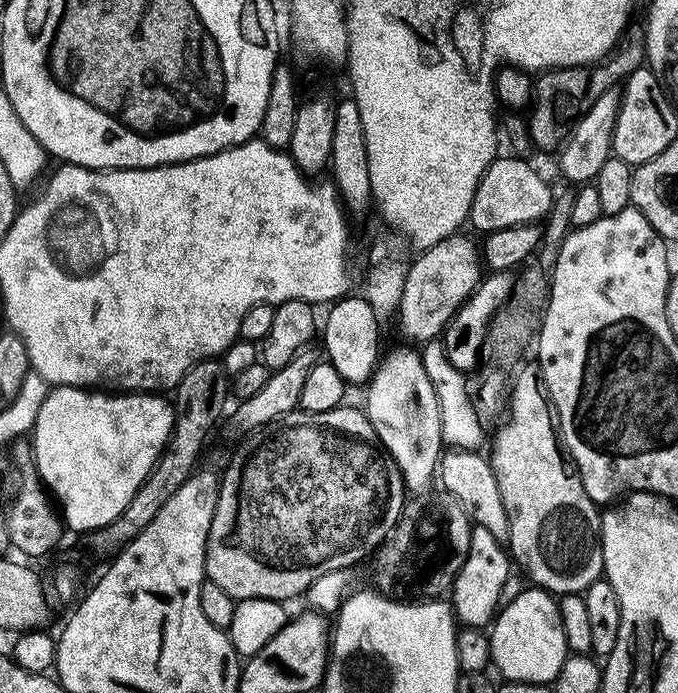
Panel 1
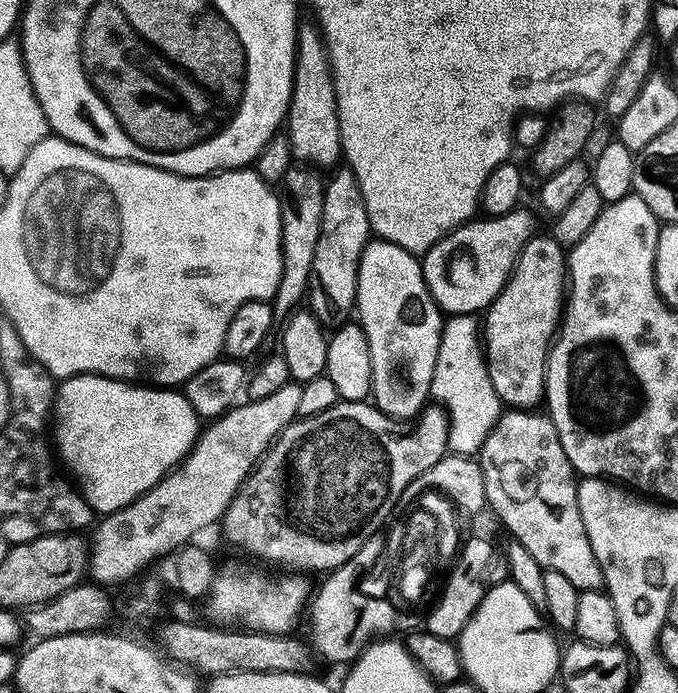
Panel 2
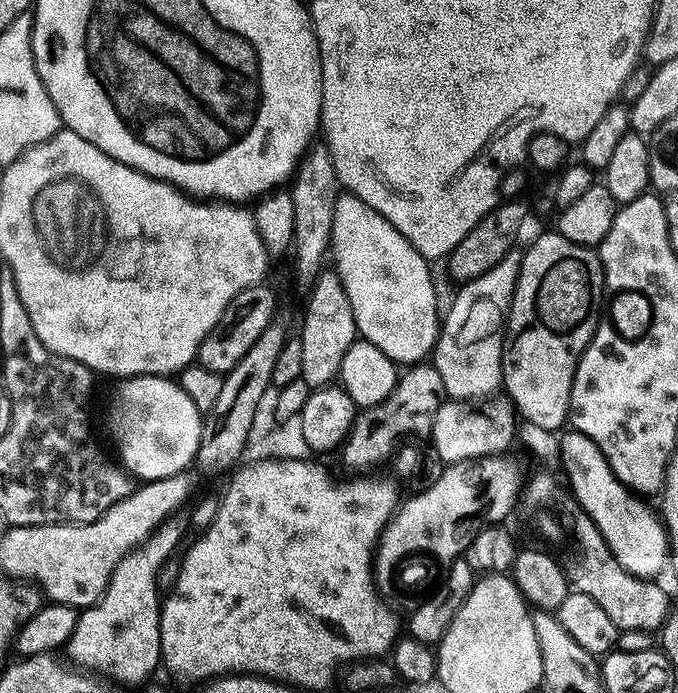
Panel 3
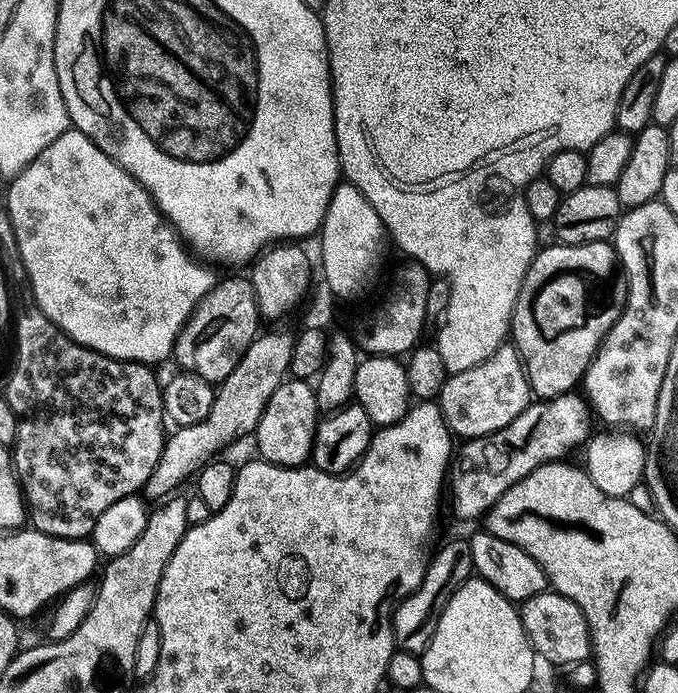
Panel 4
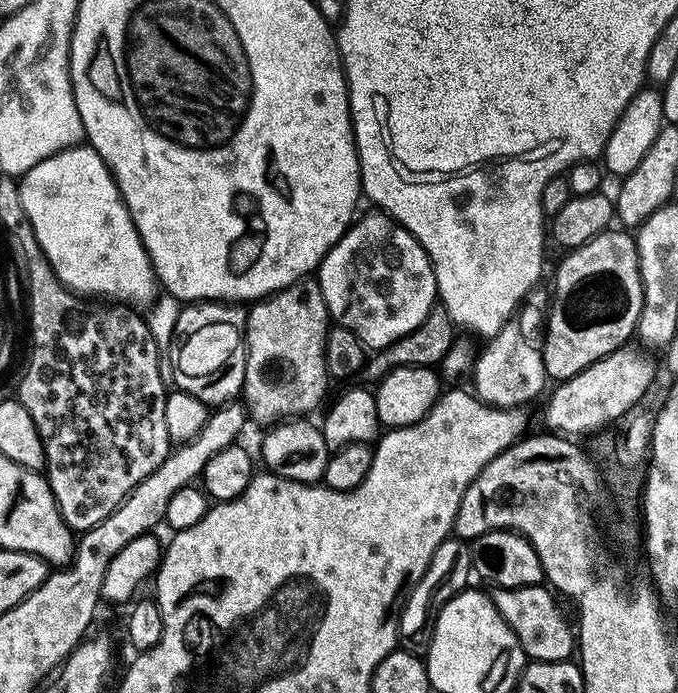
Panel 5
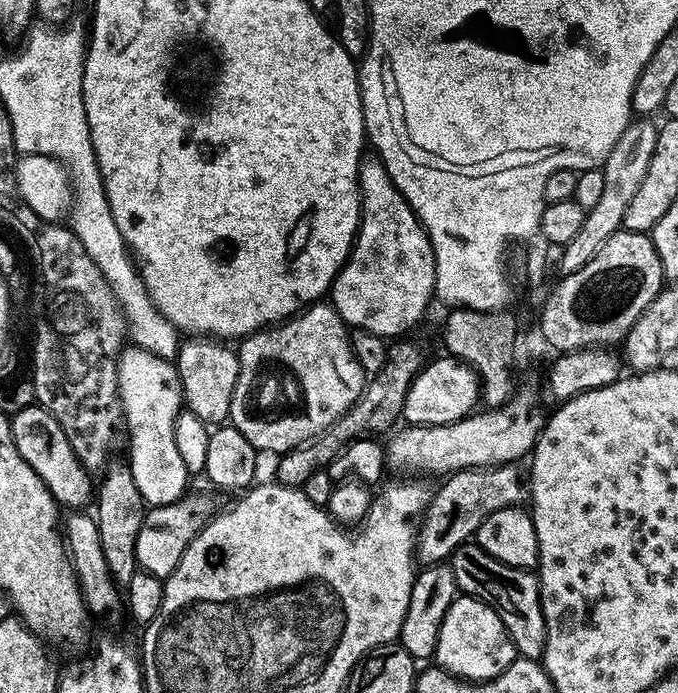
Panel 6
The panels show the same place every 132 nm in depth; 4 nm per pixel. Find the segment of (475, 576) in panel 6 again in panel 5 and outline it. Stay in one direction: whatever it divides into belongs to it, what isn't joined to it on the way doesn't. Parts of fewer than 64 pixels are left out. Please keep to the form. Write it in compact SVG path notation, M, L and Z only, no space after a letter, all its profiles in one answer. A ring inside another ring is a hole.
M547 587L519 588L518 590L498 588L491 593L491 597L497 610L502 614L502 618L506 618L510 630L514 630L529 661L569 662L577 655L577 633L574 631L573 625L571 628L564 621L564 616L560 613L559 602L561 603L561 601Z

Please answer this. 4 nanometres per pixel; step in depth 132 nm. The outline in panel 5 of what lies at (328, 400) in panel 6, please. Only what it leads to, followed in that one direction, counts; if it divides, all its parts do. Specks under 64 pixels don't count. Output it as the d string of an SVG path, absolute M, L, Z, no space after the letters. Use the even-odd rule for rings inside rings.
M305 278L277 296L251 305L242 398L254 424L270 428L281 423L283 418L304 418L323 402L330 385L326 366L329 331L326 298L315 279Z

